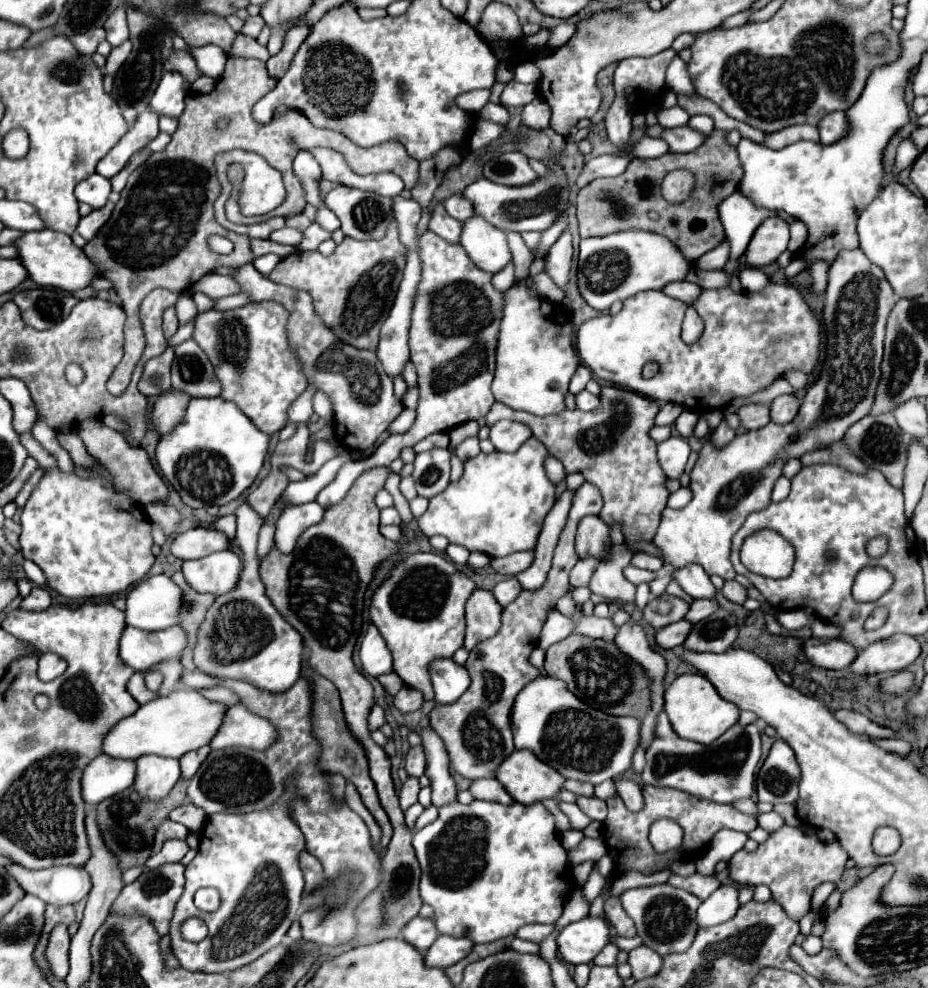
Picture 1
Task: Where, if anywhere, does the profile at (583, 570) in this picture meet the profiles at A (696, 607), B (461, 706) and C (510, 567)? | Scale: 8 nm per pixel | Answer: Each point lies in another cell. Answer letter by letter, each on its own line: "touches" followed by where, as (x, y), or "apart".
A: apart
B: touches (570, 571)
C: apart

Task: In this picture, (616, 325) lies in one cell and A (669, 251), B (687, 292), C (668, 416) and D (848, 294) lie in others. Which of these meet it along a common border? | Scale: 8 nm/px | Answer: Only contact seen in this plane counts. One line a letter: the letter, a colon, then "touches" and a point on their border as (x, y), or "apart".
A: touches (643, 291)
B: touches (674, 298)
C: touches (673, 403)
D: touches (822, 327)

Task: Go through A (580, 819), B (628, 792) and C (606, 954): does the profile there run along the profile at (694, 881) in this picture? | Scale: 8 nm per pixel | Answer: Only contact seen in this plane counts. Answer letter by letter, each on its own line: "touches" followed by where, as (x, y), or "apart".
A: apart
B: apart
C: apart

